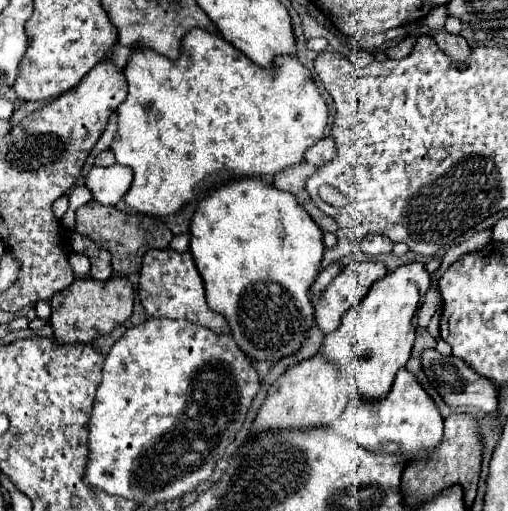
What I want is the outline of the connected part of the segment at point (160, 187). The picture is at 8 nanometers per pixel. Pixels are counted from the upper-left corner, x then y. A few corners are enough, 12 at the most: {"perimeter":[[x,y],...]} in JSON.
{"perimeter":[[207,30],[135,50],[111,144],[125,204],[171,216],[227,170],[305,162],[329,110]]}

